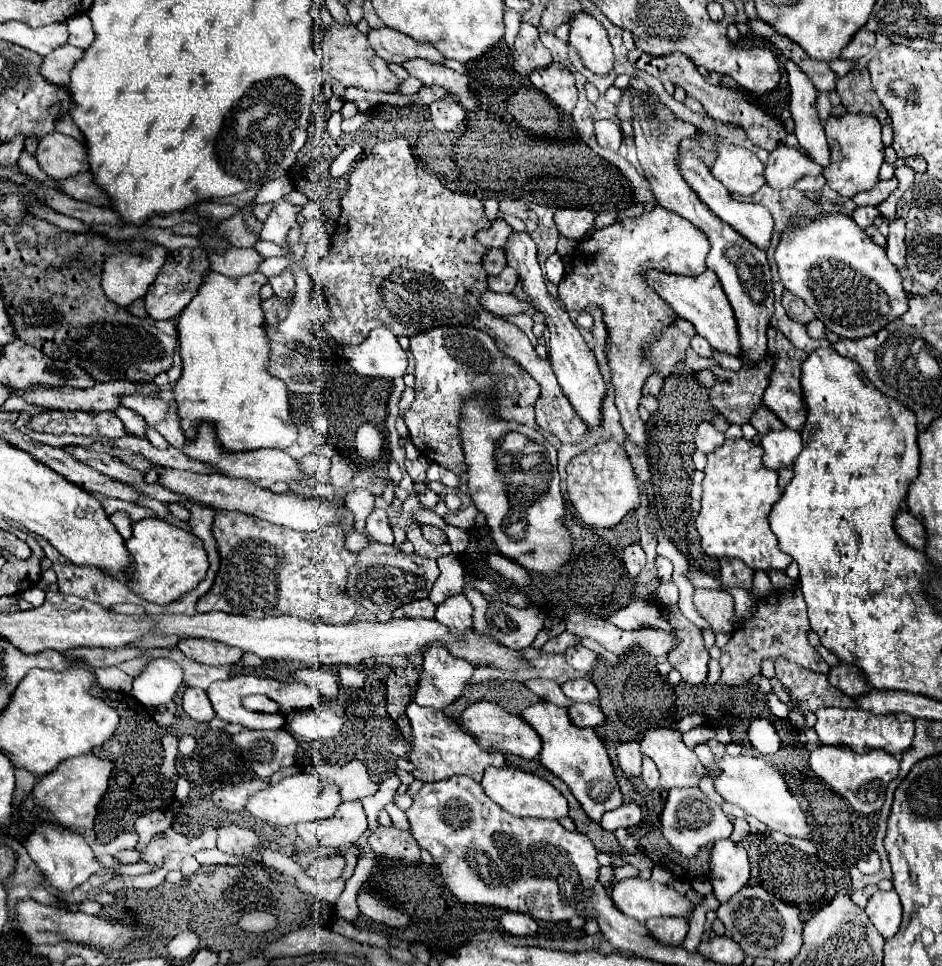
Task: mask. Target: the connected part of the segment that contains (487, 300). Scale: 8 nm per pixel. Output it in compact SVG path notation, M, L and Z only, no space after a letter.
M485 292L481 298L483 308L493 312L495 316L511 316L511 314L527 314L535 316L537 310L531 302L517 300L513 294L497 294L497 292Z

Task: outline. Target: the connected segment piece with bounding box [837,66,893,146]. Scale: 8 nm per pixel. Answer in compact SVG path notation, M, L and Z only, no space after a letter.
M855 66L849 74L837 80L837 94L841 98L841 104L847 108L847 112L863 112L863 114L873 114L879 118L883 126L883 144L891 144L891 120L887 118L887 110L879 102L873 86L869 72L863 70L863 66Z

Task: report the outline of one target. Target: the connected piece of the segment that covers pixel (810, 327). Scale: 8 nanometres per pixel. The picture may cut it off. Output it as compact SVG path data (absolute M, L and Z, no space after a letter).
M811 320L807 326L807 334L813 338L813 340L825 340L827 338L827 330L823 328L823 324L819 320Z

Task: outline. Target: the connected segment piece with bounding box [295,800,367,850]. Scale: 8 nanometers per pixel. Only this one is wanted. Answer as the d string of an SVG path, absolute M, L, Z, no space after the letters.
M359 800L341 802L335 816L327 820L303 822L297 824L297 834L313 846L327 846L335 850L343 850L353 844L367 828L367 818Z

